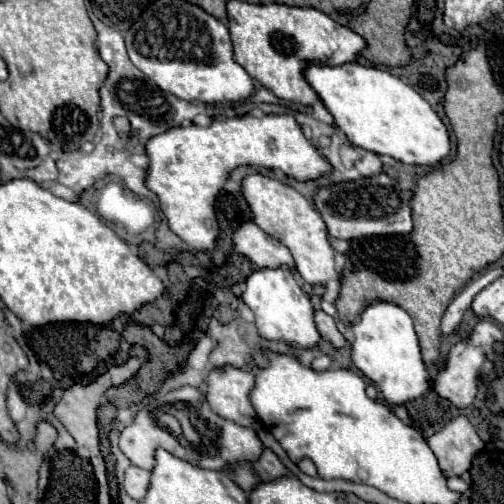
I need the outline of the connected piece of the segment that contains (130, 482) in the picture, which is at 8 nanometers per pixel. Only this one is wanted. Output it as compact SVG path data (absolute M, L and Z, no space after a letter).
M129 466L125 470L125 480L123 480L123 488L125 492L133 498L133 500L143 500L145 492L147 492L147 480L149 480L149 472Z

